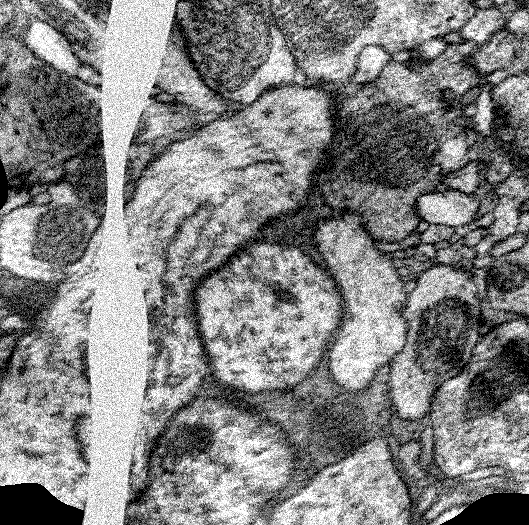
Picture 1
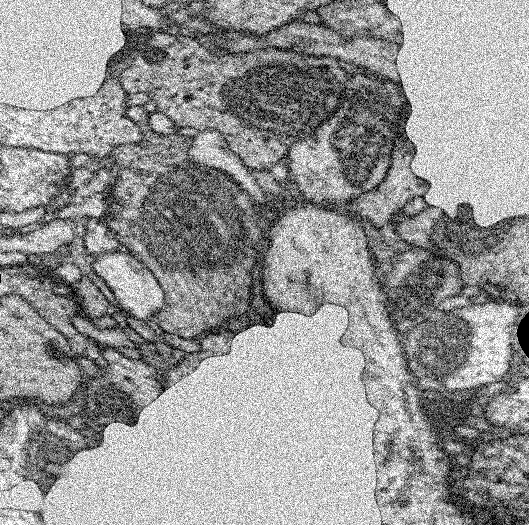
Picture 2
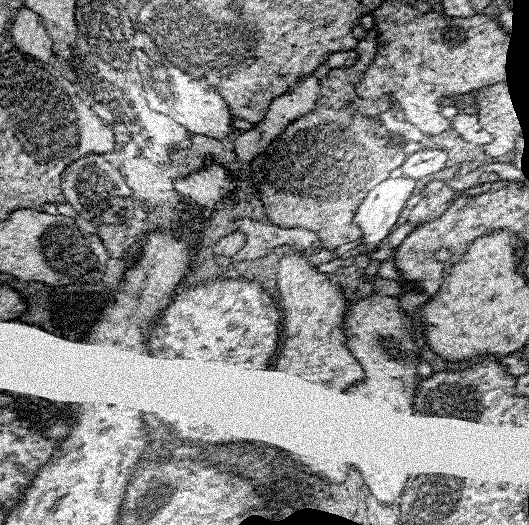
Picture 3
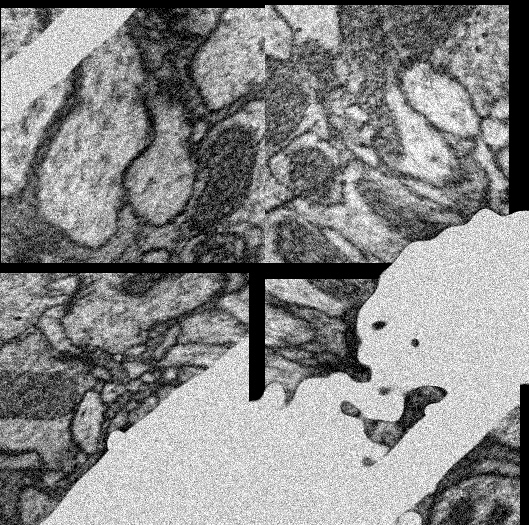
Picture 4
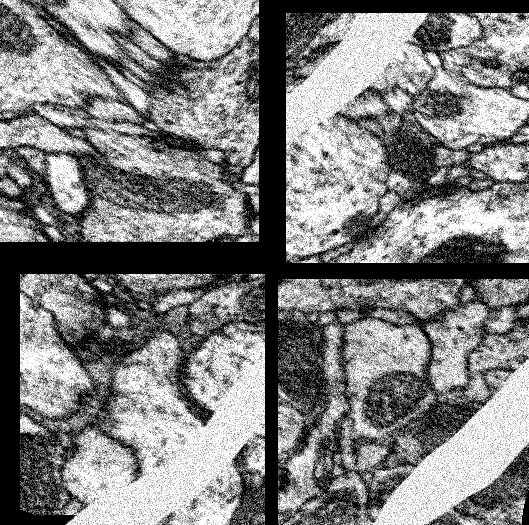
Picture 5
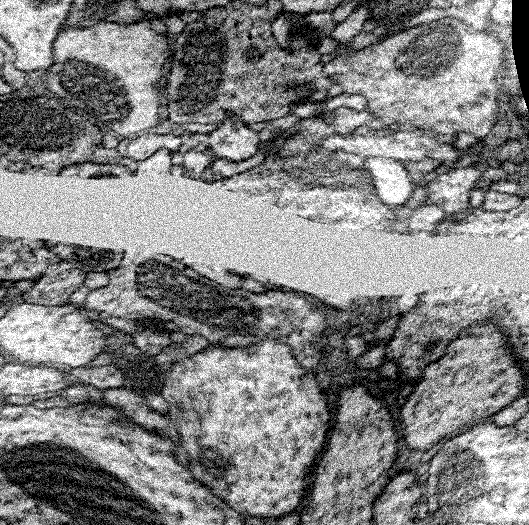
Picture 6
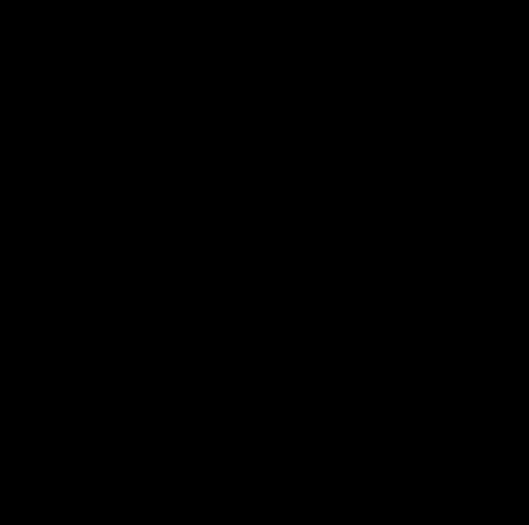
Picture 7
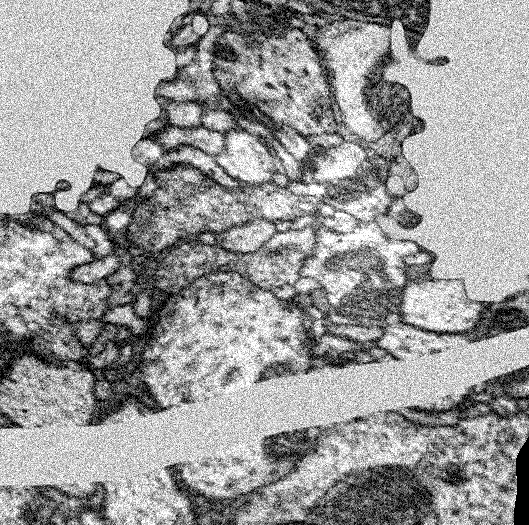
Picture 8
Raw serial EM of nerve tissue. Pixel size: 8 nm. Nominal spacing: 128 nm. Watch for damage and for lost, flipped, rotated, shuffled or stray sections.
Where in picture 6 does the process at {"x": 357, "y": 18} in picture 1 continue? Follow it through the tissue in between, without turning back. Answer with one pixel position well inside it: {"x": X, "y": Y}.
{"x": 230, "y": 58}

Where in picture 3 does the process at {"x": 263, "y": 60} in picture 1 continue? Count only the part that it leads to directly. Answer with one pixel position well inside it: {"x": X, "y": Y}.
{"x": 191, "y": 103}

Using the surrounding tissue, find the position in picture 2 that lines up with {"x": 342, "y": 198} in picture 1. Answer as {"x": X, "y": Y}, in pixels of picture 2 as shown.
{"x": 225, "y": 291}

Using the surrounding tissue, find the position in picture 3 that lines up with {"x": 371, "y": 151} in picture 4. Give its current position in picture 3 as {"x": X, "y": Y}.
{"x": 142, "y": 163}

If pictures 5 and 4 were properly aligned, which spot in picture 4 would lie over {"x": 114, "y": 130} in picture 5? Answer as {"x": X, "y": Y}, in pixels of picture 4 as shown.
{"x": 49, "y": 352}

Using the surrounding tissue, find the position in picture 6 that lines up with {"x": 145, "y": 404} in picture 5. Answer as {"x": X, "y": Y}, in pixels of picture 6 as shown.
{"x": 362, "y": 435}

